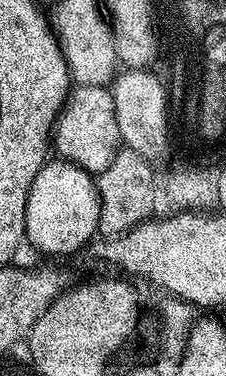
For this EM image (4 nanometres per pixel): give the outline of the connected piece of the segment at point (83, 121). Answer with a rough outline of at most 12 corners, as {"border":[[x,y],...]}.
{"border":[[74,87],[51,140],[100,174],[122,147],[112,91]]}

